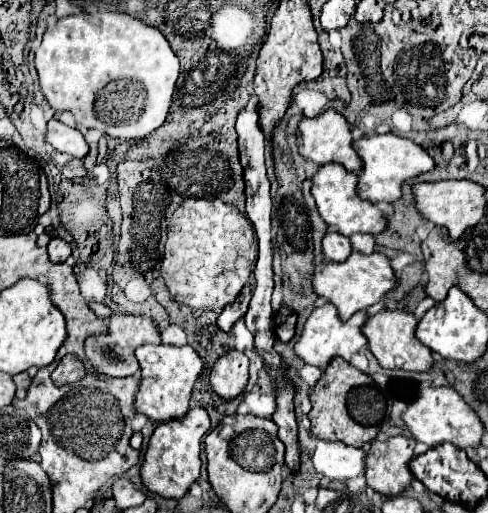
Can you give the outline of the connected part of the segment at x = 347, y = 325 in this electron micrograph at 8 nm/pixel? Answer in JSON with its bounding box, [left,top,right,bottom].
[295,304,367,370]

